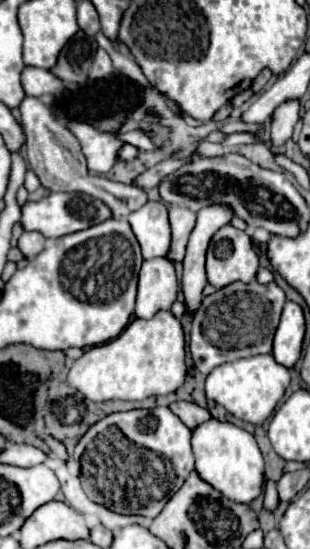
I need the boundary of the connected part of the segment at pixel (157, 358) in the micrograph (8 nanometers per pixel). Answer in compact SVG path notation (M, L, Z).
M158 312L150 320L140 320L134 318L126 330L102 344L102 346L92 346L88 348L70 368L68 372L68 384L80 390L86 398L94 402L104 402L104 400L144 400L148 396L160 396L160 394L170 394L176 392L186 378L186 364L184 364L184 332L182 324L174 318L172 312Z

